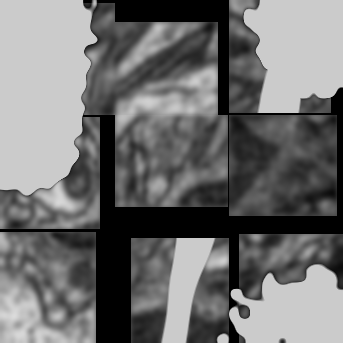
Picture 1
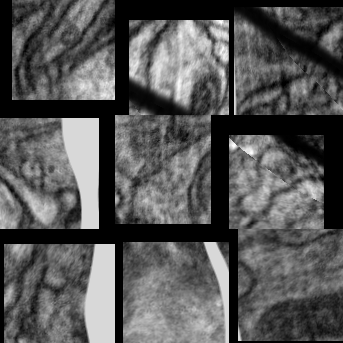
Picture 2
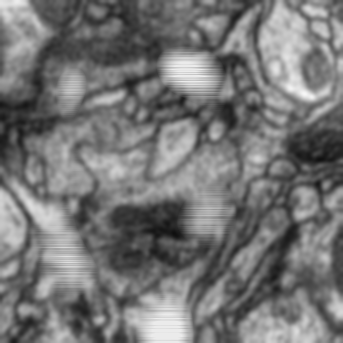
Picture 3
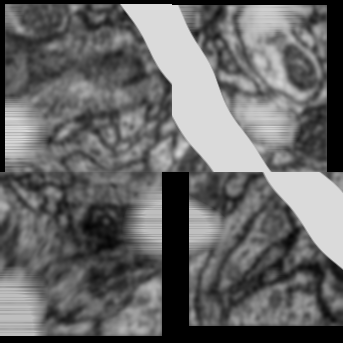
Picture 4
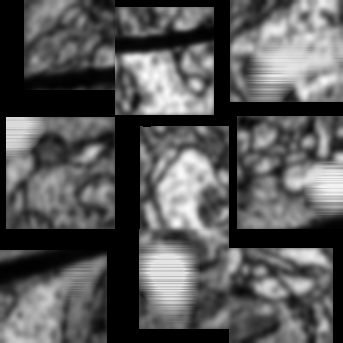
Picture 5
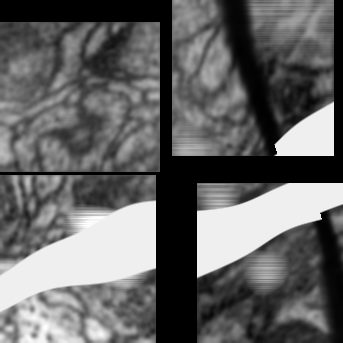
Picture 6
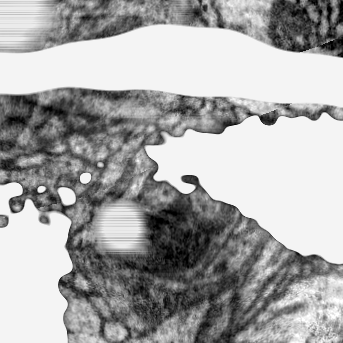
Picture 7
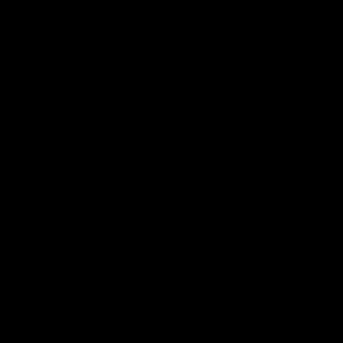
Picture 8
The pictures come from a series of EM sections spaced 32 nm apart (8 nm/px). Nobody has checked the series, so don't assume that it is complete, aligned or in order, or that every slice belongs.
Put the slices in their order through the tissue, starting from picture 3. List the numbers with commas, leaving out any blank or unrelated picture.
3, 2, 4, 5, 1, 7, 6

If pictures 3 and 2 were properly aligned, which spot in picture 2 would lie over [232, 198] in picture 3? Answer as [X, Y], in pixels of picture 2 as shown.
[244, 211]

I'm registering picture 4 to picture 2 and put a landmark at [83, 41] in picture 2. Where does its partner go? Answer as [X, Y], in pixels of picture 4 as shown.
[247, 280]

